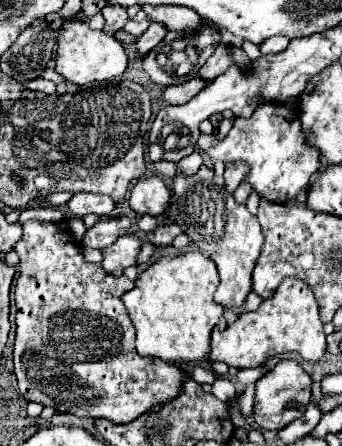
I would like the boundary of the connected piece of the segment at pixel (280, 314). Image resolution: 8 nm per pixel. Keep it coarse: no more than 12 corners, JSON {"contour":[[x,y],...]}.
{"contour":[[286,278],[258,310],[210,336],[210,362],[258,368],[326,334],[312,290]]}

